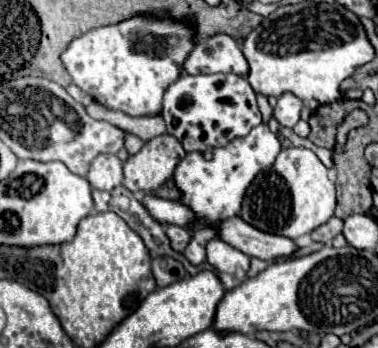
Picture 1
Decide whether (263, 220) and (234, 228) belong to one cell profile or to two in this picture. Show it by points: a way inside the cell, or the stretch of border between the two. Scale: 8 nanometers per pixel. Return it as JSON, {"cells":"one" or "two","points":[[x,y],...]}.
{"cells":"two","points":[[240,215],[248,224],[252,224],[254,228],[258,228],[262,232],[279,234],[294,240]]}

